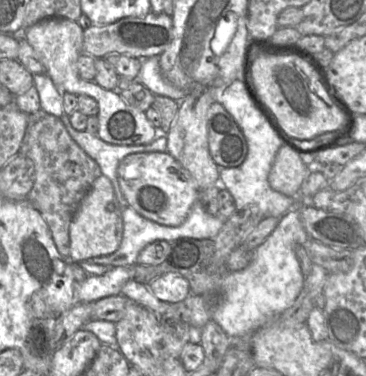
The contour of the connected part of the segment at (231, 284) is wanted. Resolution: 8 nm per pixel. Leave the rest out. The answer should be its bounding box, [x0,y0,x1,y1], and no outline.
[121,209,309,338]

